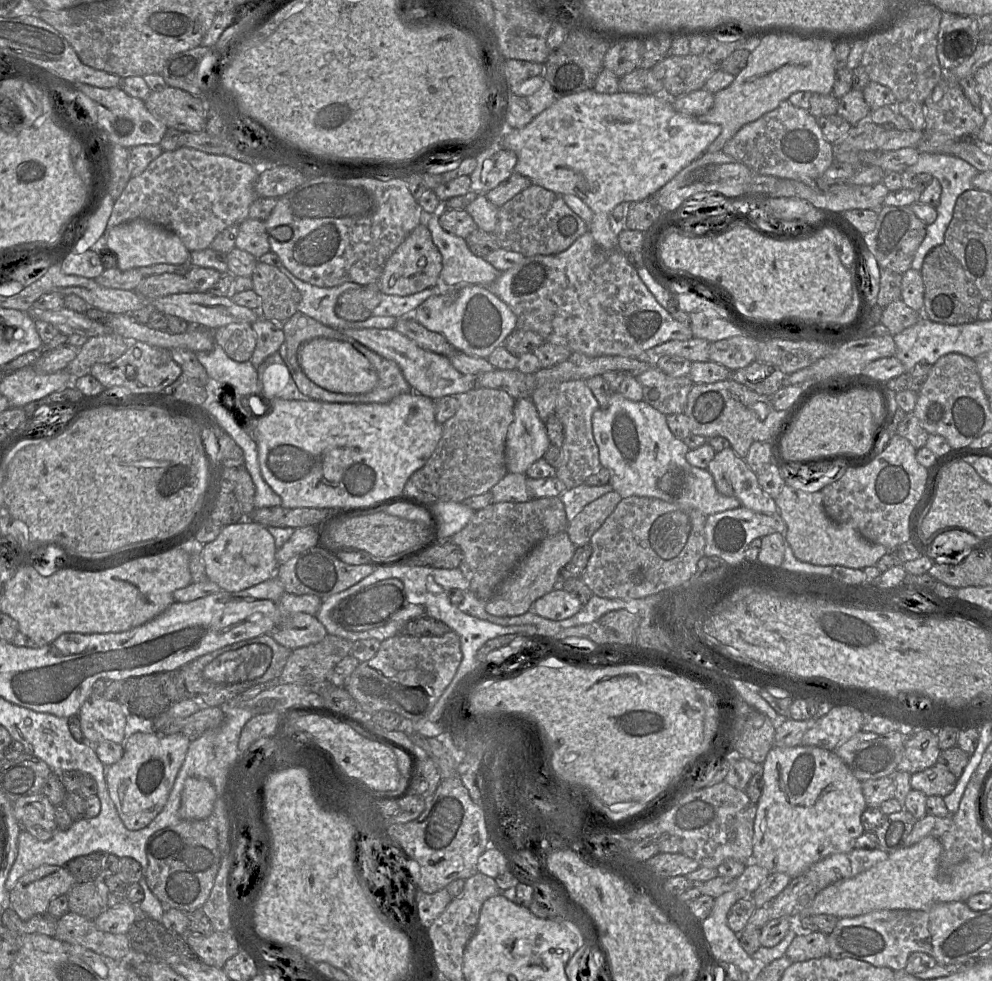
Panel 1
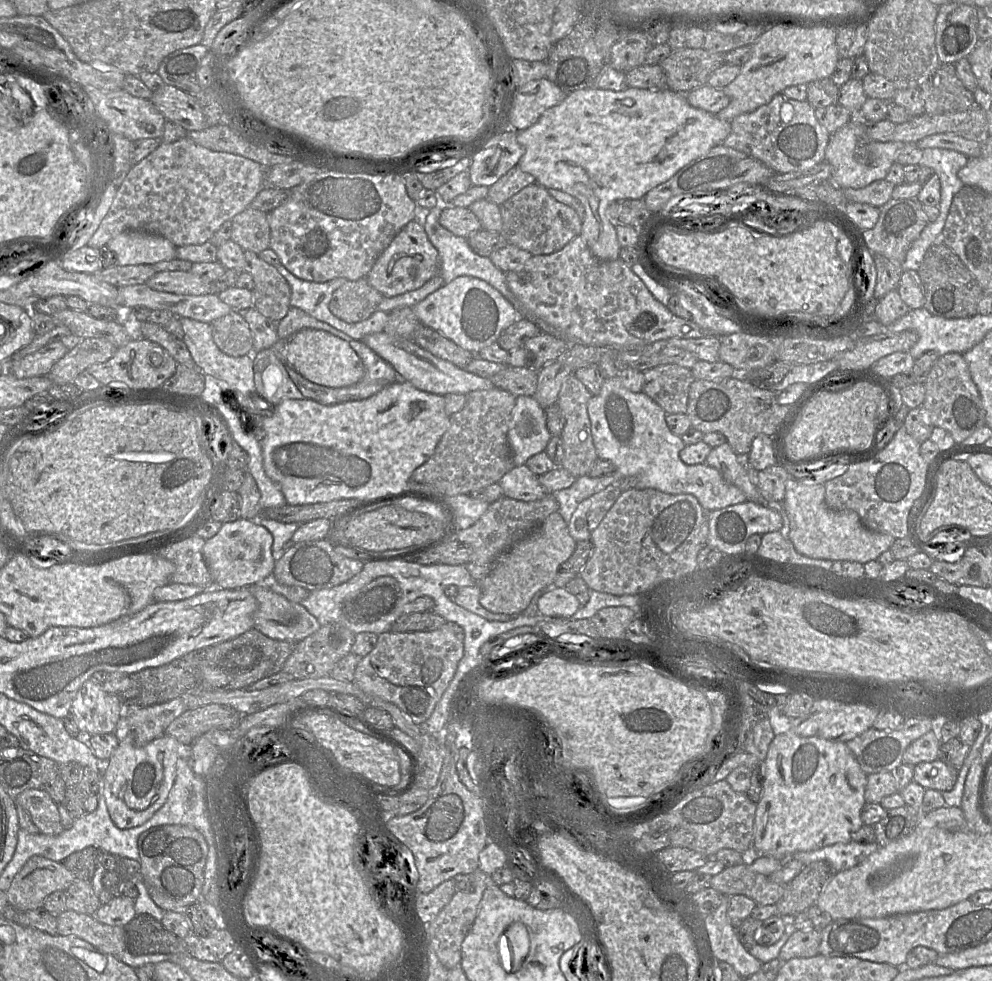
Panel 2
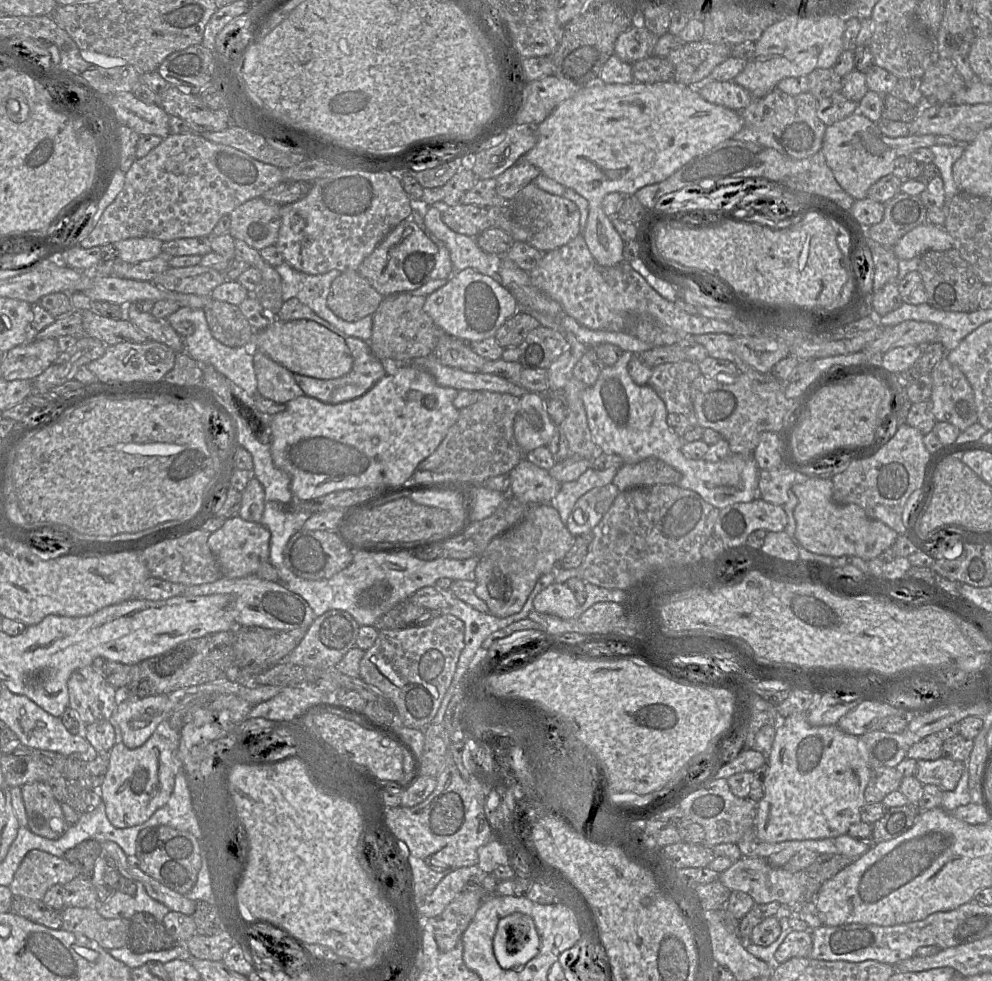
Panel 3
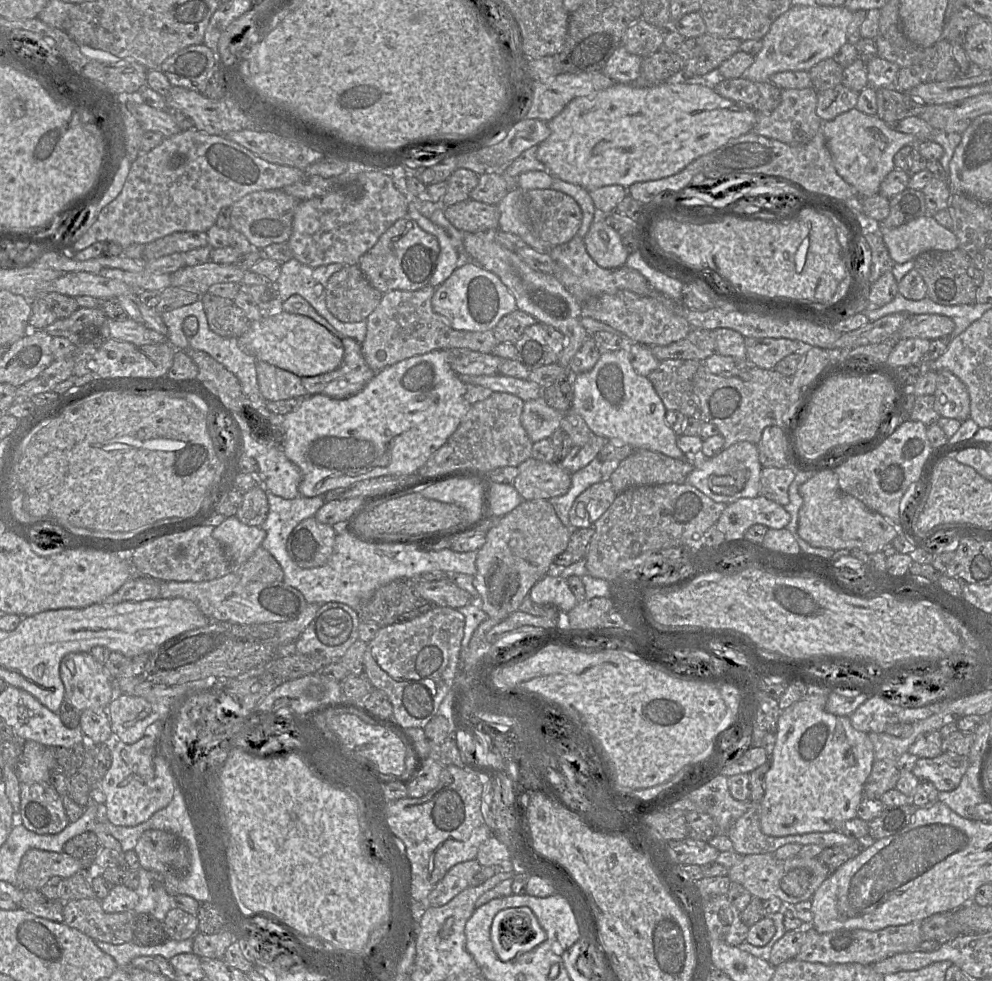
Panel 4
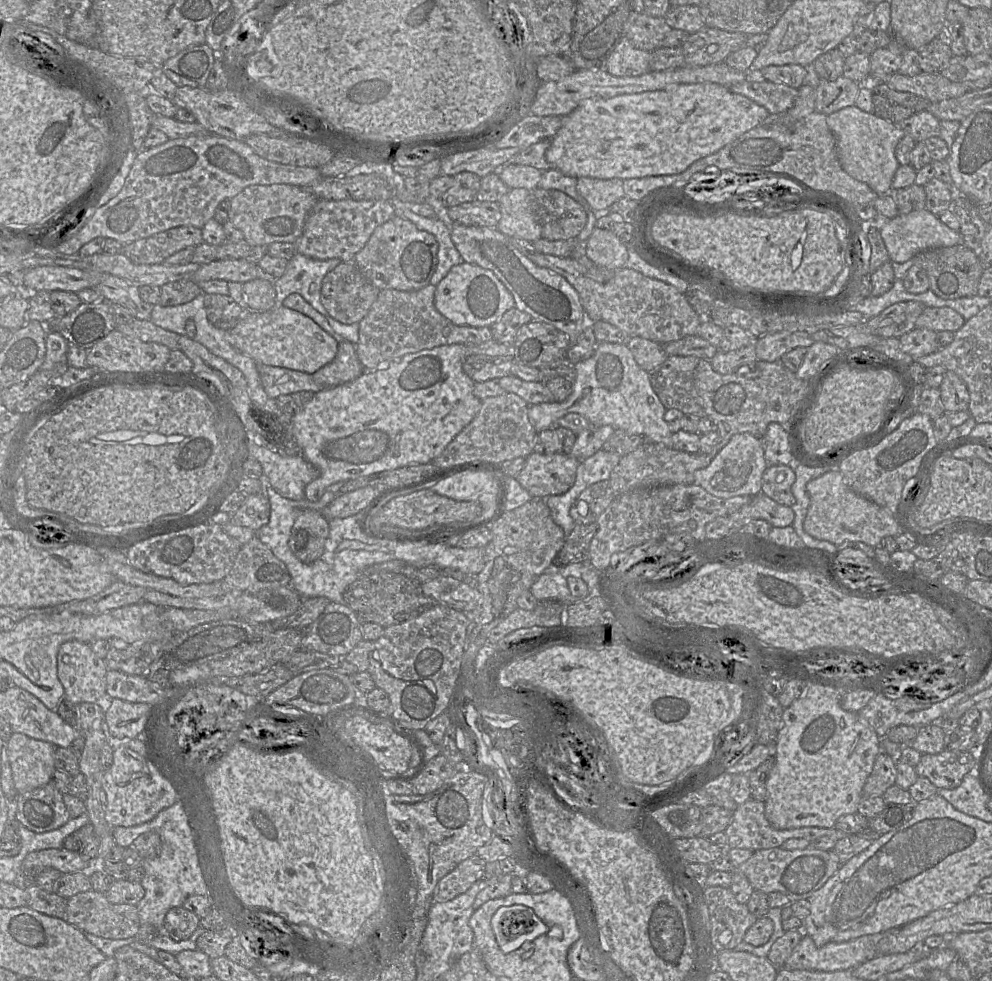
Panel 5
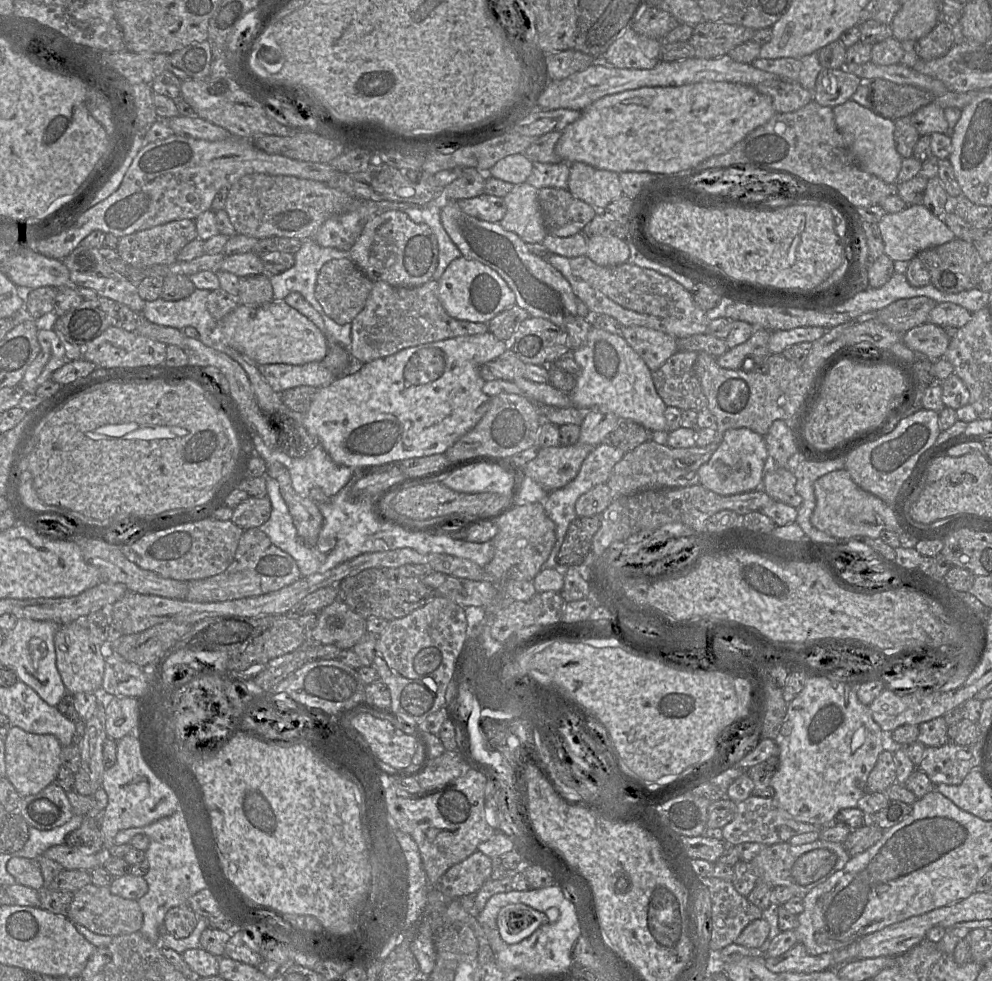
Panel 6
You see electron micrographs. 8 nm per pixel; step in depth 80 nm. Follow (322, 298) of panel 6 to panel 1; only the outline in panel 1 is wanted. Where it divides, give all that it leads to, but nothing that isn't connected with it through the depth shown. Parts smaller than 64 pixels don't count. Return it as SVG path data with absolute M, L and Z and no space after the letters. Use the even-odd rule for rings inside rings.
M376 283L362 286L359 290L342 293L335 304L336 315L348 321L364 321L372 317L372 311L381 302L382 293Z

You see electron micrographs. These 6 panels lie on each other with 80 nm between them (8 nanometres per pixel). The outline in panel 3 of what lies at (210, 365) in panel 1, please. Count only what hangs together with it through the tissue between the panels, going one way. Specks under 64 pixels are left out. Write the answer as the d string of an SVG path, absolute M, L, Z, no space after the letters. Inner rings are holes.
M180 307L177 311L169 315L167 320L178 334L179 323L182 321L192 322L194 332L191 335L183 337L184 351L200 365L213 366L220 374L228 378L232 384L243 389L249 398L254 398L258 395L252 346L229 347L216 340L210 332L203 309Z

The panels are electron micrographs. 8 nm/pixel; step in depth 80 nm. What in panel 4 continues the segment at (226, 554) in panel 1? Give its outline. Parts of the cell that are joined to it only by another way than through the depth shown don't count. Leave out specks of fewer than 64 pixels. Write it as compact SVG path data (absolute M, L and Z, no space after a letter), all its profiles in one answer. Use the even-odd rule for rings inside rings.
M236 516L214 528L213 537L224 547L233 567L241 566L262 545L266 532L260 526L243 524Z

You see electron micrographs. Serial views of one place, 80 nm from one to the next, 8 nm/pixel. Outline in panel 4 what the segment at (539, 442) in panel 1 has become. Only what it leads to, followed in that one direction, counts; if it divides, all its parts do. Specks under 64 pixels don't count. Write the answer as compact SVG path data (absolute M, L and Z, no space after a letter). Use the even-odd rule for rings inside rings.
M543 397L524 402L521 424L532 443L550 438L560 428L566 412L550 407Z

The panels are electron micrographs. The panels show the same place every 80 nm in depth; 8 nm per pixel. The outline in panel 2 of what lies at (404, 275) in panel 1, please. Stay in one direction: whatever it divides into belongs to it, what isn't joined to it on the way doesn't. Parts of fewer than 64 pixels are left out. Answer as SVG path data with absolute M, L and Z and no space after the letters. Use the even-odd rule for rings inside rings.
M413 220L405 225L381 253L365 279L384 297L394 297L422 287L437 275L440 275L438 250L430 242L424 226Z

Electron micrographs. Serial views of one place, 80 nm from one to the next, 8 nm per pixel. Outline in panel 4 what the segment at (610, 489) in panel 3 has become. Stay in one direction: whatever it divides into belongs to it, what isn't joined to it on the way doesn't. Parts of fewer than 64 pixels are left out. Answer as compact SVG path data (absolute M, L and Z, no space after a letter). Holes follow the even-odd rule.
M610 480L591 485L575 499L569 512L571 525L574 528L592 527L617 495Z

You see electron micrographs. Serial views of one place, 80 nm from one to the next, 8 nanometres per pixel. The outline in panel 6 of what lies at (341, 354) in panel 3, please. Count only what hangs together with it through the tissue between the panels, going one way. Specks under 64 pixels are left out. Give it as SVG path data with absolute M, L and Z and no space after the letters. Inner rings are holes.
M282 301L260 306L239 304L220 321L220 336L258 365L284 363L302 365L321 361L328 352L320 329L305 315Z

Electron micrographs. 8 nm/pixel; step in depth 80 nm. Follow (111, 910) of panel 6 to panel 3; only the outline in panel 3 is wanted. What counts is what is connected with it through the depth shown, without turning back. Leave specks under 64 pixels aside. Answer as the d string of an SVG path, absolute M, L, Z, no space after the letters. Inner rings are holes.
M64 907L61 911L62 929L78 932L96 941L103 949L117 949L127 946L130 920L107 919L96 908Z

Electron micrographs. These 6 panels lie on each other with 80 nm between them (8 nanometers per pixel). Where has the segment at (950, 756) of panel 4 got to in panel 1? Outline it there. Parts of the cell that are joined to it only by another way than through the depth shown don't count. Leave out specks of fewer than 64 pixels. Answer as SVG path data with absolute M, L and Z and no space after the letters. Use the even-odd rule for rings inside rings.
M935 764L921 772L911 775L910 785L914 790L923 792L926 796L949 795L956 786L957 778L941 764Z

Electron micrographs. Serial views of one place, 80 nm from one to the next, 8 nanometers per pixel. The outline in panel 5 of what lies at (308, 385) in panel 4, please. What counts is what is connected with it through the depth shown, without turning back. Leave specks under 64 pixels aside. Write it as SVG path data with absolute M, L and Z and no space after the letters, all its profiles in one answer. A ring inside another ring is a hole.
M342 338L338 343L336 357L311 374L311 377L319 386L328 388L354 381L364 371L365 369L357 357L356 346Z

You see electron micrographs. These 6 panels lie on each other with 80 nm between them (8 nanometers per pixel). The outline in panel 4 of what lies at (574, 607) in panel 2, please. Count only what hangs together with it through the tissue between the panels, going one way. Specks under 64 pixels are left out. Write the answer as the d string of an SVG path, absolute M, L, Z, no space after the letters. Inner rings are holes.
M543 576L531 588L529 597L539 605L555 606L563 612L569 612L578 603L567 579L560 576Z

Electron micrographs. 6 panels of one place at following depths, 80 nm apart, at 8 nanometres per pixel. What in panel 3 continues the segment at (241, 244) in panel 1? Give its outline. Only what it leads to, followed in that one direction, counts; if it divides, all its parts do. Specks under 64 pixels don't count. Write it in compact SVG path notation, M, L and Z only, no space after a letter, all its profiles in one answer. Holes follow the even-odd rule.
M256 197L236 207L231 213L230 234L260 251L276 245L281 226L281 205Z

